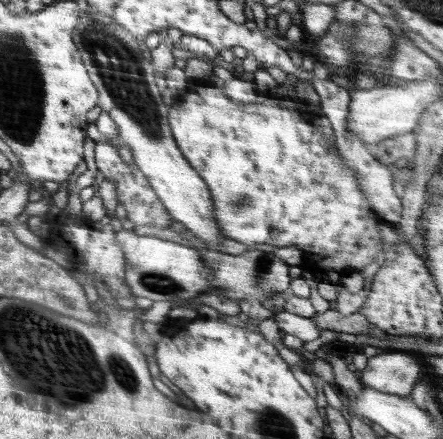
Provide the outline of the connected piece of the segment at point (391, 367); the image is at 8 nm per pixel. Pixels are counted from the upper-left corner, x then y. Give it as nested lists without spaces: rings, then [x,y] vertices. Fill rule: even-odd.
[[[397,351],[371,357],[358,374],[365,387],[390,395],[407,396],[415,386],[419,372],[421,362],[411,356],[411,352]]]

